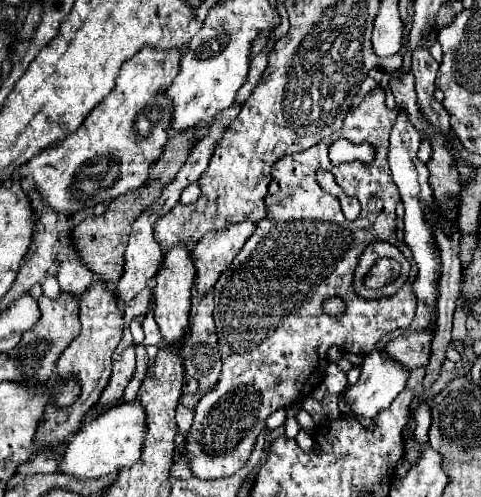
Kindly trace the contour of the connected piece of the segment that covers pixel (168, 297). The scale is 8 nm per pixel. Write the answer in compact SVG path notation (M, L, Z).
M173 246L173 250L167 250L163 264L159 266L159 272L155 276L155 288L153 288L153 304L155 304L155 322L159 324L159 330L167 344L177 344L181 336L187 332L189 314L191 314L191 290L193 290L193 260L189 258L191 250L185 250L185 246Z

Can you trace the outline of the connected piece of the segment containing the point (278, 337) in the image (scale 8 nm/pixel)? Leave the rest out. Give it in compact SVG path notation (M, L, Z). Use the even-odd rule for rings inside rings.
M377 86L375 90L371 90L371 92L365 96L365 100L363 100L357 108L349 110L349 114L347 114L347 118L345 118L345 124L343 124L341 132L337 132L337 136L343 136L343 138L351 140L353 144L363 144L363 142L369 142L371 138L379 138L379 158L375 158L371 164L363 164L363 162L357 160L357 162L347 162L347 164L333 166L333 164L329 162L329 156L327 156L327 148L329 148L329 146L325 146L325 140L323 140L323 142L319 142L317 146L311 146L311 148L305 150L305 152L297 152L297 154L283 156L283 158L279 158L279 160L273 164L273 178L279 182L281 190L279 190L277 194L273 194L273 196L271 196L271 194L265 196L265 212L267 212L267 218L263 218L263 220L257 224L255 234L245 242L245 246L243 246L241 252L235 256L235 260L231 262L231 266L219 276L217 284L213 286L213 290L215 290L215 302L217 302L217 304L215 304L215 310L213 310L213 318L215 318L215 326L217 326L217 334L219 334L219 350L221 350L221 356L223 356L223 370L221 370L221 378L219 378L217 386L215 386L209 394L205 394L205 396L199 400L199 404L195 406L195 414L197 414L197 416L195 416L193 428L191 428L191 432L189 432L189 440L187 440L187 458L189 458L189 466L191 466L191 470L193 470L193 476L199 476L199 478L223 478L223 476L231 476L231 474L235 474L239 468L243 468L245 462L249 460L249 454L251 454L251 450L253 450L253 446L255 446L255 440L257 440L259 432L265 428L267 416L273 414L273 412L279 410L279 408L289 408L289 406L295 402L295 398L297 398L299 394L309 396L309 394L315 390L317 382L323 382L325 368L327 368L327 350L329 350L331 346L343 346L345 352L355 352L355 354L367 356L367 354L377 346L377 342L379 342L383 336L387 336L387 334L391 334L391 332L395 332L395 330L405 330L405 328L411 324L411 320L413 320L413 316L415 316L415 304L417 304L417 298L415 298L415 294L413 294L413 280L415 280L415 276L417 276L417 270L415 270L415 262L413 262L413 256L411 256L411 250L409 250L409 248L405 248L405 250L401 250L401 252L403 252L405 258L411 262L411 274L409 274L407 282L405 282L391 298L387 296L387 298L379 298L379 300L365 300L365 298L361 298L359 294L355 294L355 290L353 290L353 274L355 274L355 268L357 268L361 250L365 250L365 246L369 246L369 242L373 242L373 240L391 242L391 244L395 244L395 246L399 244L399 240L397 240L397 216L395 216L395 208L397 208L397 204L399 204L401 198L399 198L399 190L397 190L397 186L395 186L395 182L393 182L393 178L391 178L391 170L389 170L389 164L387 164L389 130L391 130L391 126L393 126L393 118L397 118L397 110L389 110L389 108L385 106L385 90L381 90L381 88ZM317 170L327 170L327 172L331 172L331 174L335 176L335 182L343 188L343 192L349 194L349 196L355 196L355 198L359 200L359 204L361 204L361 214L359 214L353 222L349 222L349 220L343 216L341 206L339 206L339 200L337 200L335 196L327 194L327 192L319 186L319 182L317 182ZM327 298L341 298L341 300L345 302L345 310L343 310L341 316L335 318L335 316L329 316L329 314L323 312L323 302L325 302Z

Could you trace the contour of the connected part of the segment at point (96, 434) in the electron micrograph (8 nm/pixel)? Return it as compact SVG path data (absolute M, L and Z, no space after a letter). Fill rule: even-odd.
M137 400L123 402L115 408L109 408L105 414L97 416L95 420L83 422L81 430L69 442L61 472L73 474L77 478L101 478L109 472L119 472L121 468L133 466L143 454L143 438L147 434L147 416L143 406Z

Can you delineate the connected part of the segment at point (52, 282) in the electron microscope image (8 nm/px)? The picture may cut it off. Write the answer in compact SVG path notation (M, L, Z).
M49 272L49 276L43 282L43 294L49 296L49 298L57 298L59 296L59 284L57 284L57 278L55 278L53 272Z

